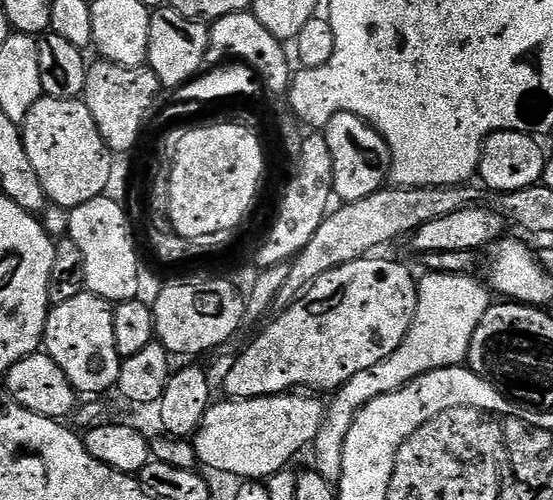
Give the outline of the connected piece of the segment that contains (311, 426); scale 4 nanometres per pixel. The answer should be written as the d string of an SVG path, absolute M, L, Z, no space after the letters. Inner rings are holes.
M291 391L271 397L215 400L192 437L199 462L237 479L271 478L285 470L305 445L313 446L326 418L327 402L318 397L321 396Z

